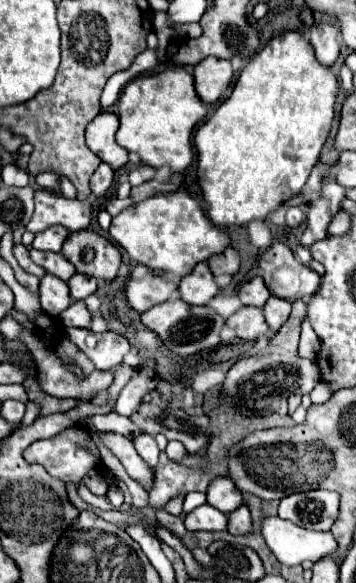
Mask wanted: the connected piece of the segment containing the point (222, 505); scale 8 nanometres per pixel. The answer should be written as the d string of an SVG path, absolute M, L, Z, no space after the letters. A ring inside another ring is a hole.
M215 478L207 490L207 502L217 510L229 514L243 506L243 494L229 478Z

